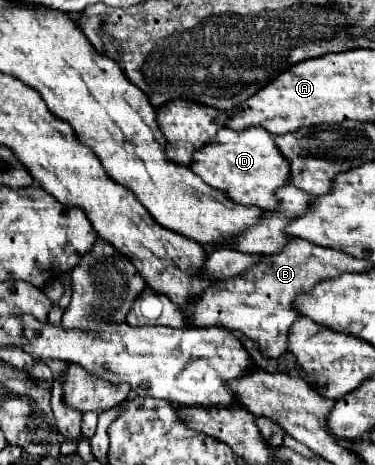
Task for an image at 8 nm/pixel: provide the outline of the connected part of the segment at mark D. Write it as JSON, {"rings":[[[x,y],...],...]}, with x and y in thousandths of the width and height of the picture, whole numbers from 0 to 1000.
{"rings":[[[595,273],[552,312],[520,325],[509,368],[568,406],[595,411],[632,441],[728,454],[744,441],[733,411],[765,394],[771,351],[755,342],[749,325],[733,320],[728,290],[696,273],[659,273],[648,282]]]}

